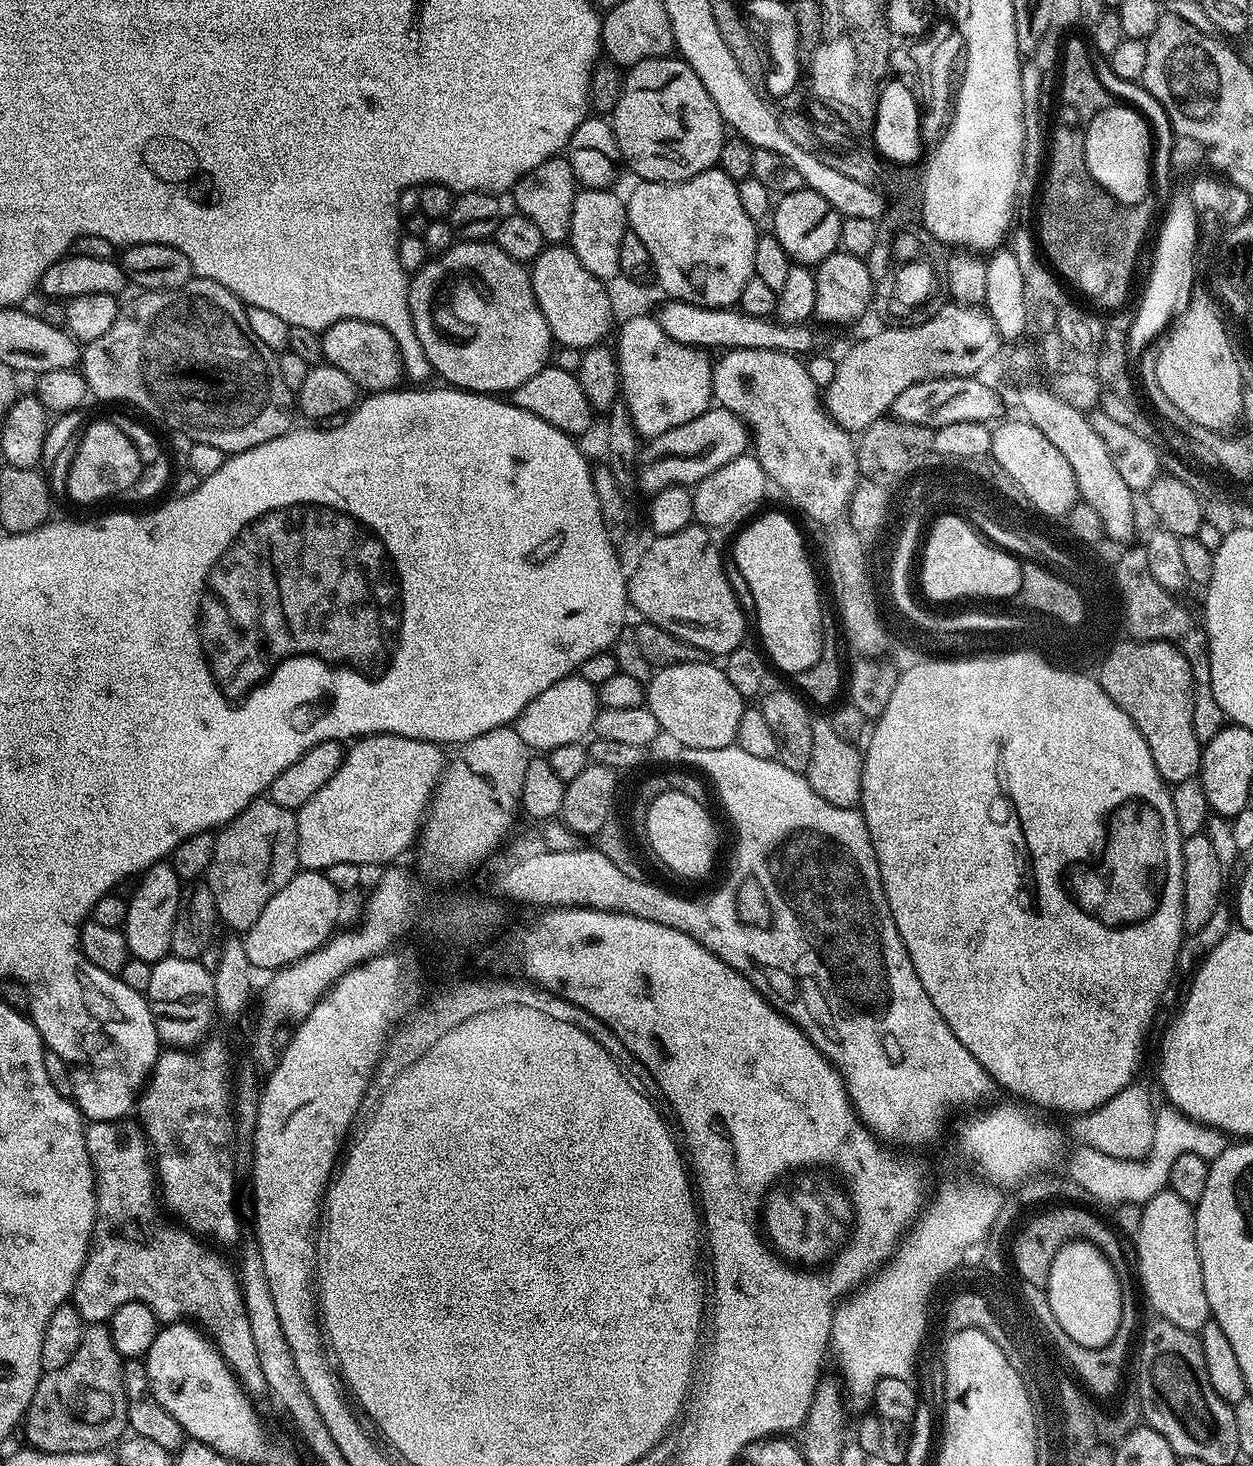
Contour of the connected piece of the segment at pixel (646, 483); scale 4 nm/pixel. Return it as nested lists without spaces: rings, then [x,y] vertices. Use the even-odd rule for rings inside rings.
[[[710,406],[705,412],[698,414],[698,418],[682,426],[674,426],[674,430],[666,430],[666,434],[651,437],[645,444],[648,445],[645,448],[643,445],[638,452],[640,469],[636,472],[636,480],[642,491],[655,494],[675,484],[695,486],[710,474],[714,474],[714,470],[718,470],[726,462],[745,455],[750,448],[750,434],[733,412],[719,406]]]

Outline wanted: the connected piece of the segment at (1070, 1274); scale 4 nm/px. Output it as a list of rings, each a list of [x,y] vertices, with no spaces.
[[[1070,1240],[1067,1244],[1061,1245],[1059,1250],[1054,1254],[1052,1259],[1052,1265],[1050,1266],[1050,1274],[1048,1275],[1048,1282],[1046,1285],[1046,1291],[1048,1293],[1048,1300],[1050,1309],[1054,1312],[1054,1318],[1058,1320],[1058,1325],[1062,1326],[1062,1330],[1066,1332],[1074,1340],[1078,1342],[1078,1346],[1090,1346],[1090,1347],[1102,1347],[1106,1346],[1114,1338],[1114,1334],[1122,1327],[1122,1321],[1120,1319],[1124,1316],[1124,1307],[1126,1307],[1126,1301],[1123,1296],[1120,1295],[1120,1283],[1116,1277],[1116,1271],[1110,1266],[1110,1262],[1106,1259],[1101,1252],[1098,1251],[1093,1244],[1088,1243],[1087,1240]]]

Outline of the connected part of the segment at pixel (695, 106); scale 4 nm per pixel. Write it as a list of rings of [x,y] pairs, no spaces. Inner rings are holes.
[[[660,56],[657,60],[643,60],[631,65],[624,78],[624,89],[618,98],[618,106],[610,113],[610,123],[623,163],[640,176],[641,181],[659,180],[661,184],[677,184],[680,180],[689,180],[702,174],[708,168],[720,163],[722,142],[726,135],[724,119],[720,117],[714,98],[706,94],[702,78],[686,61],[679,58]]]

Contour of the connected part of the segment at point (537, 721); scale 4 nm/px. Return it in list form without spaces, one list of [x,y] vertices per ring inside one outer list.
[[[573,674],[554,682],[550,690],[542,690],[534,702],[520,711],[514,727],[518,738],[522,738],[530,750],[547,754],[558,746],[581,743],[585,739],[583,736],[592,732],[594,718],[600,709],[597,685],[586,682],[579,674]]]

